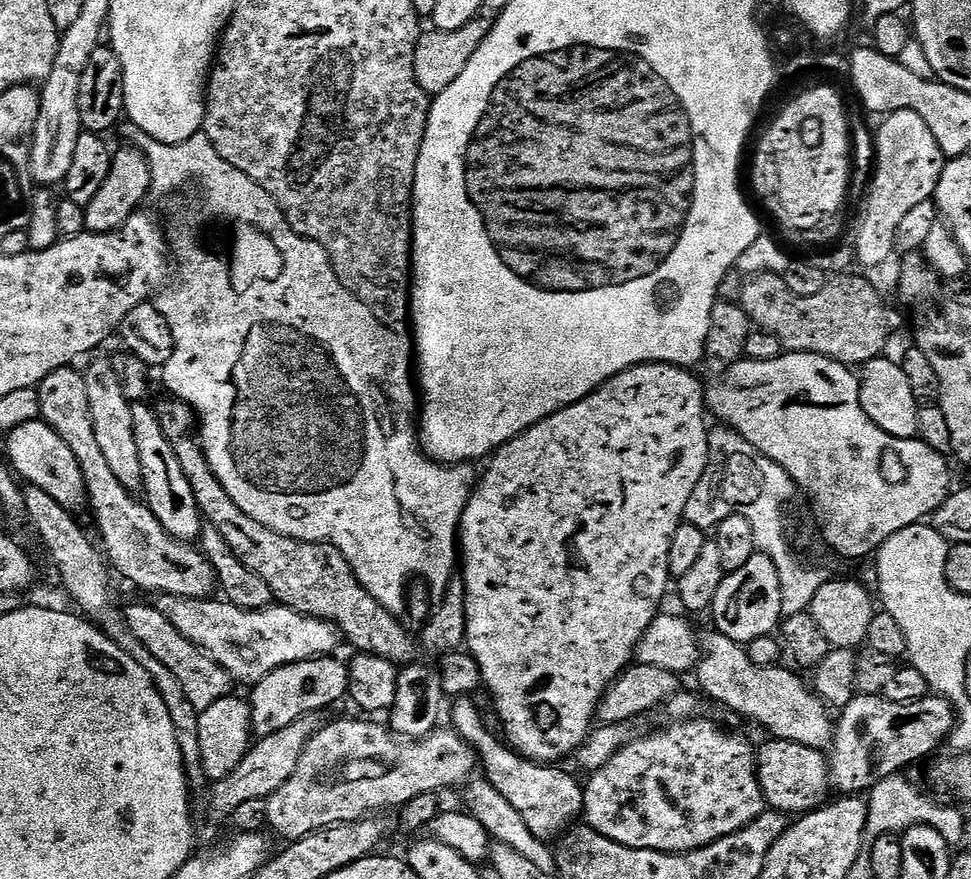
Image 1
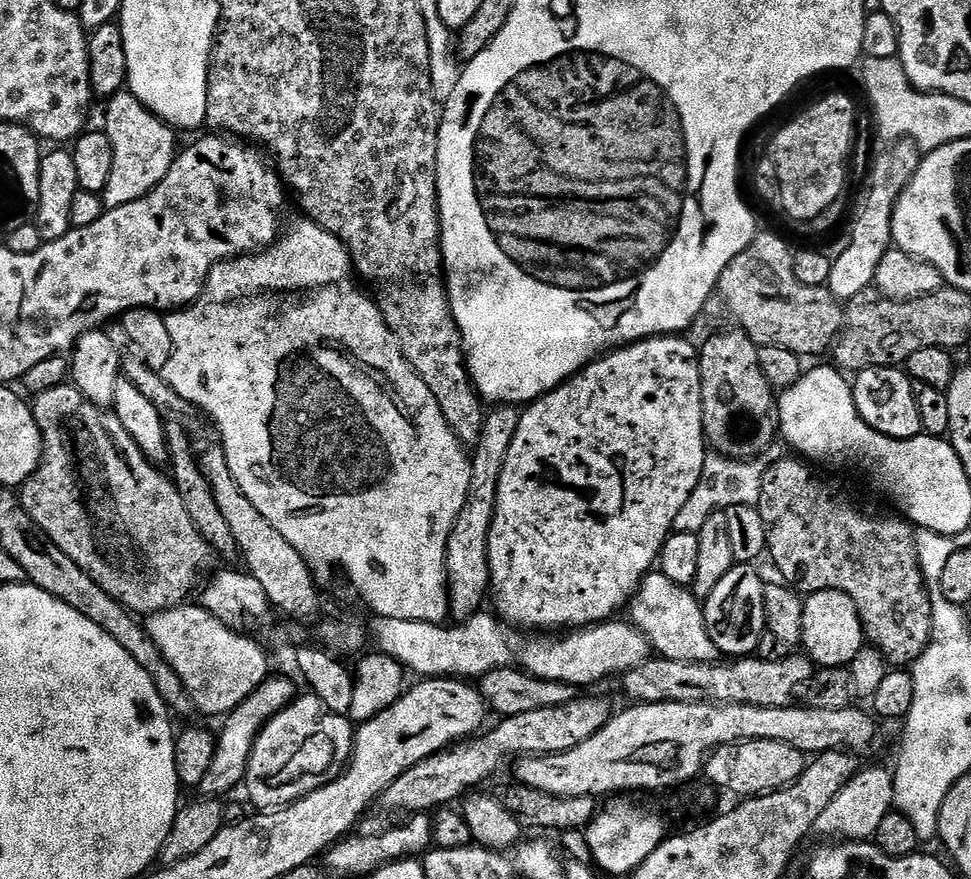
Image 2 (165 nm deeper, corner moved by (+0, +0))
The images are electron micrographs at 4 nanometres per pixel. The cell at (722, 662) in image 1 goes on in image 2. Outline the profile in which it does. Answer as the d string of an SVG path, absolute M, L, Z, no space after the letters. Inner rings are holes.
M653 570L644 577L639 590L630 601L631 623L648 639L653 653L665 660L690 662L691 664L711 664L718 653L710 634L706 630L704 605L697 600L685 585L670 582L659 570Z

